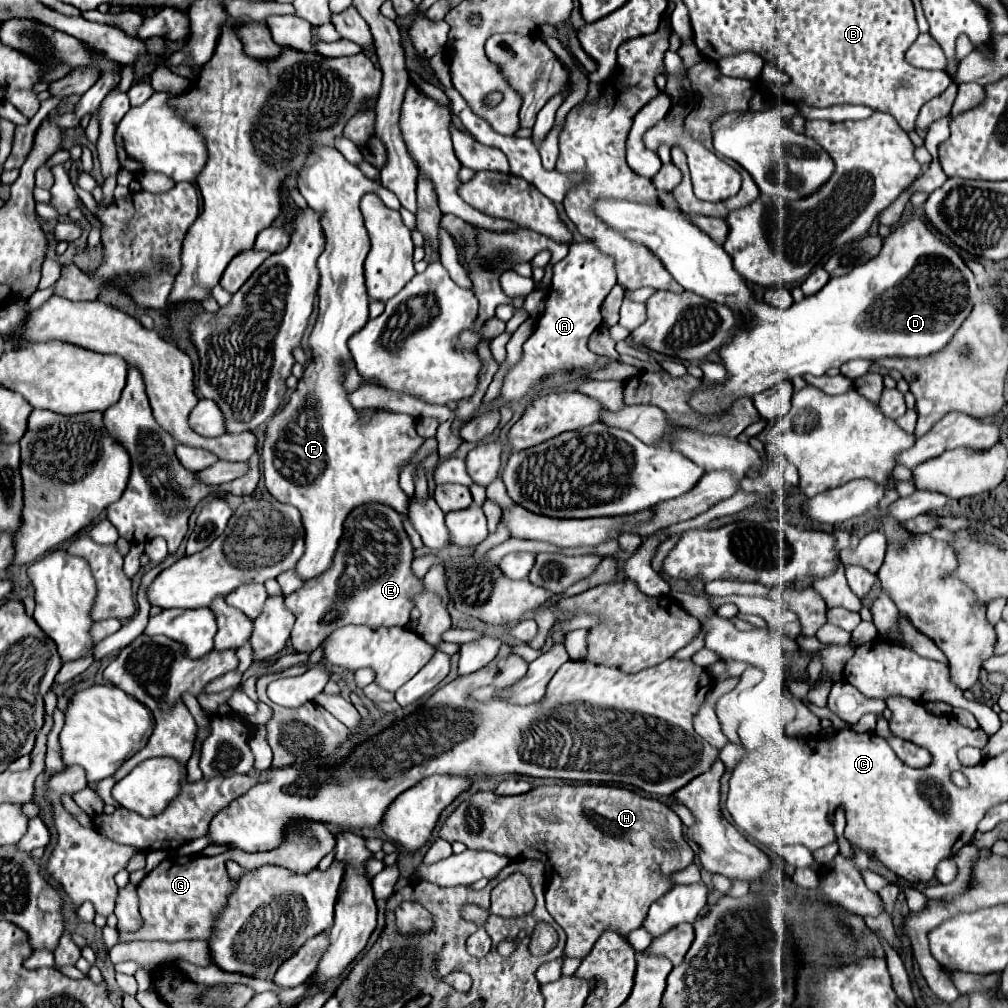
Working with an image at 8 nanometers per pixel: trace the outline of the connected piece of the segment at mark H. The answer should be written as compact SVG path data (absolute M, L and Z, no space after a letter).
M541 785L537 789L531 789L529 793L525 795L517 795L517 797L499 797L491 791L477 791L477 793L469 793L469 797L449 815L449 819L445 821L445 825L441 827L439 831L439 837L453 843L453 841L461 841L465 843L469 849L475 849L475 851L491 851L491 853L497 853L497 855L503 855L511 861L517 861L517 859L539 859L545 863L546 879L550 879L545 892L546 908L555 921L565 929L567 933L567 947L565 947L565 957L575 957L575 959L583 959L587 957L587 953L591 953L591 949L595 947L595 941L603 935L603 931L613 931L621 937L627 937L631 931L639 929L641 923L645 921L645 915L651 907L653 901L657 901L659 897L663 897L663 893L671 891L673 889L673 881L671 881L671 875L677 873L677 871L683 871L687 869L687 865L693 863L693 857L695 853L691 853L691 847L687 845L685 837L683 837L683 823L681 819L675 815L673 809L669 809L667 805L663 805L661 801L655 801L655 799L645 799L629 789L621 789L621 787L609 787L609 785Z

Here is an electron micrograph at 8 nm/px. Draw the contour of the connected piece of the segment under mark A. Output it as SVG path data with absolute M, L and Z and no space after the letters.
M571 243L565 259L553 265L553 281L547 297L545 313L537 319L533 335L523 345L521 361L505 375L501 387L501 401L519 401L545 375L569 369L593 369L597 357L587 349L589 335L601 327L601 305L617 283L613 259L595 249L593 243Z

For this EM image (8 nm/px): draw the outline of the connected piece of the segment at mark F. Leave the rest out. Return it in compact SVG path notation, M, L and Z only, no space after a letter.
M315 149L315 153L311 153L311 157L307 157L307 165L303 165L303 169L297 173L297 187L299 187L299 193L305 197L305 201L309 203L309 207L315 207L317 211L323 213L323 231L325 231L325 237L327 237L327 245L325 245L325 251L321 253L319 257L319 273L321 273L321 285L319 285L319 315L317 315L317 321L313 325L313 331L309 333L307 337L307 345L311 349L311 363L305 367L303 371L303 379L299 381L297 389L291 393L289 401L283 405L283 409L279 409L279 413L275 413L275 417L271 417L271 421L267 423L265 427L265 441L263 441L263 447L261 447L261 459L263 459L263 481L265 481L265 487L267 491L273 495L273 499L277 499L279 503L285 503L285 505L293 505L295 509L299 509L301 513L301 521L303 521L303 527L305 527L305 553L303 557L299 559L297 563L297 573L301 575L301 579L311 579L311 577L317 577L319 573L327 571L333 563L333 555L335 555L335 549L337 549L337 543L341 539L341 533L343 533L343 521L347 519L347 515L351 513L351 509L355 509L357 505L363 505L363 503L385 503L389 507L393 507L397 513L405 515L407 513L407 507L409 507L409 497L399 489L399 467L405 465L413 453L423 445L423 439L417 435L415 431L415 417L411 415L405 415L405 413L387 413L387 411L373 411L373 417L371 421L367 421L367 425L363 425L363 421L359 421L359 417L363 413L369 413L369 409L365 411L359 411L359 409L353 409L351 401L347 399L347 389L343 387L343 375L347 371L347 363L351 361L351 353L349 353L349 347L347 347L347 341L353 333L357 333L369 319L369 295L367 295L367 289L365 289L365 277L363 277L363 261L369 253L369 235L367 235L367 229L363 225L363 215L361 215L361 209L359 209L359 201L365 193L374 191L383 203L390 209L399 210L401 208L400 201L397 196L371 179L367 179L355 165L351 165L337 149Z

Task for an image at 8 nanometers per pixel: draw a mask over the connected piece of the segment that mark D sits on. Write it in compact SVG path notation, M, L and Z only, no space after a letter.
M619 199L597 201L595 213L627 239L637 241L645 245L651 253L655 253L661 259L663 267L685 291L693 291L709 301L727 305L731 311L737 313L739 319L745 319L735 327L735 333L717 349L719 361L727 369L727 381L703 381L703 385L691 393L689 403L693 411L705 417L721 415L739 397L752 399L755 393L761 393L779 381L791 382L793 377L803 377L806 374L823 375L827 369L841 367L851 359L877 361L881 357L931 355L951 341L953 333L971 313L977 295L977 283L971 269L965 265L959 253L947 243L943 243L939 235L931 231L929 223L917 213L913 213L905 223L897 225L897 229L885 239L883 249L877 257L855 267L843 277L833 277L819 293L809 295L801 303L793 303L789 309L783 311L763 301L755 301L753 291L747 287L747 281L735 271L731 257L723 251L723 247L715 245L709 235L689 223L683 213L671 211L665 205L649 207Z

